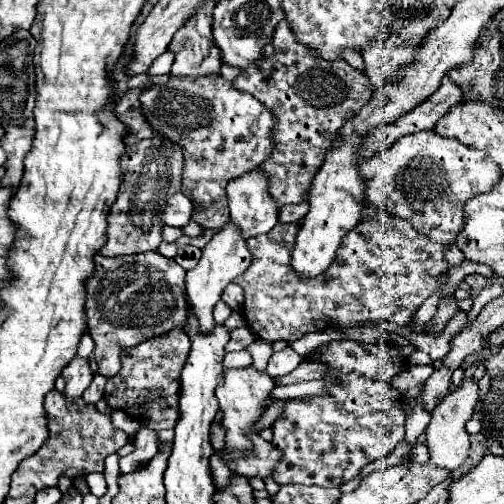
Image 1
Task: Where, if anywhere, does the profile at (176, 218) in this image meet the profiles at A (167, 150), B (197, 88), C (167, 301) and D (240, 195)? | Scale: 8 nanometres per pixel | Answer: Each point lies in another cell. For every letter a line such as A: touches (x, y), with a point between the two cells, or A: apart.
A: touches (164, 204)
B: touches (187, 198)
C: apart
D: apart

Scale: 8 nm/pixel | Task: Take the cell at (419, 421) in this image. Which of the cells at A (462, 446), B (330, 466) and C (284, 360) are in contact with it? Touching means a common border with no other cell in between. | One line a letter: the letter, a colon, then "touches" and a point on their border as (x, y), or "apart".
A: touches (428, 422)
B: touches (404, 427)
C: apart

